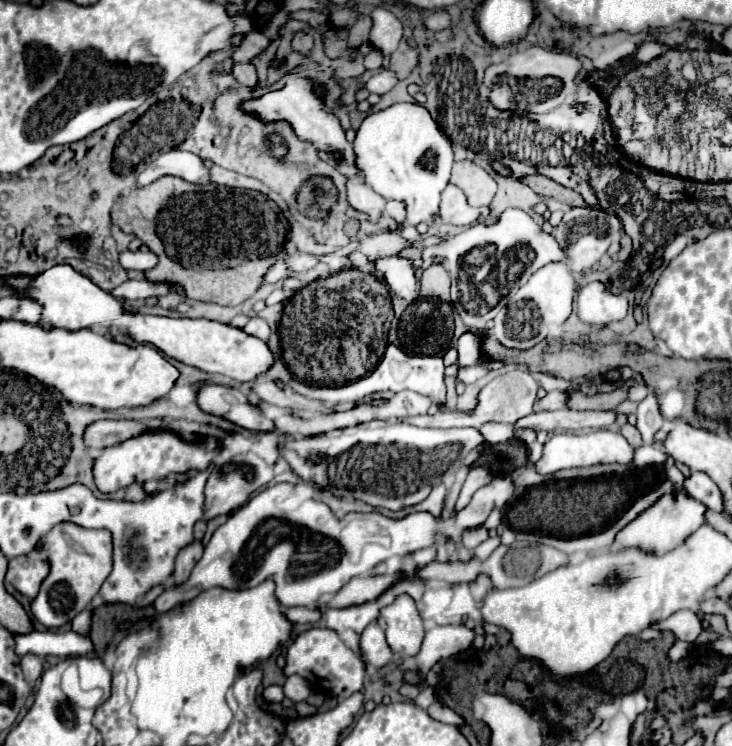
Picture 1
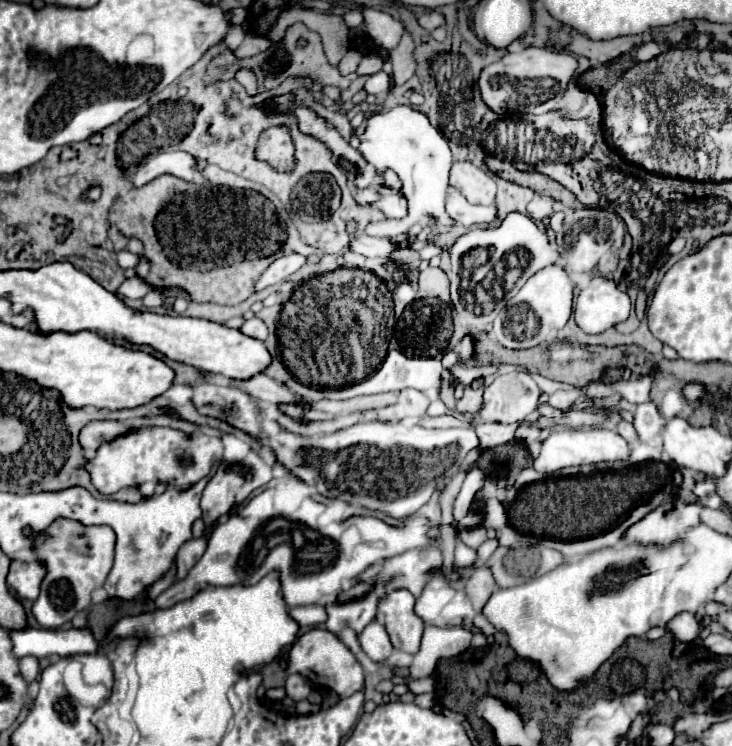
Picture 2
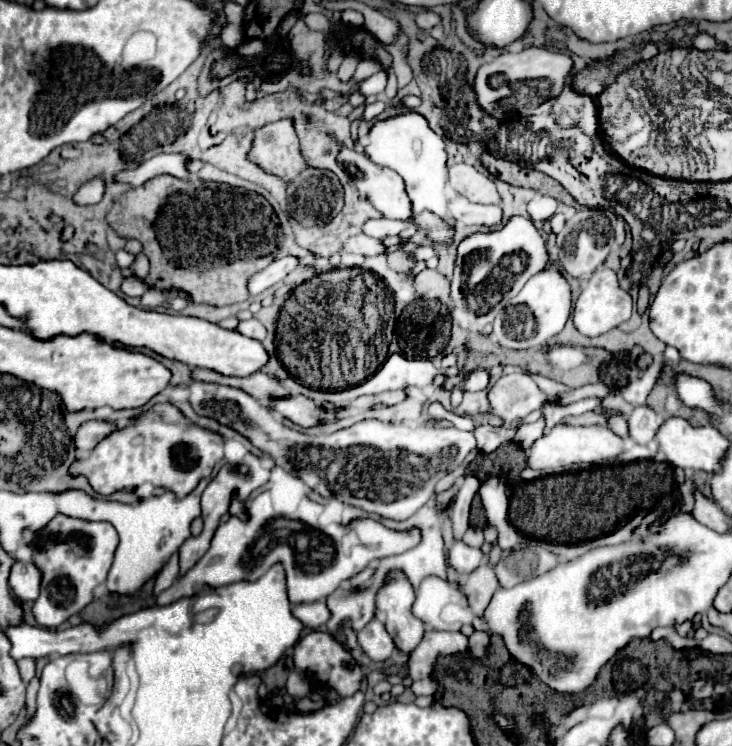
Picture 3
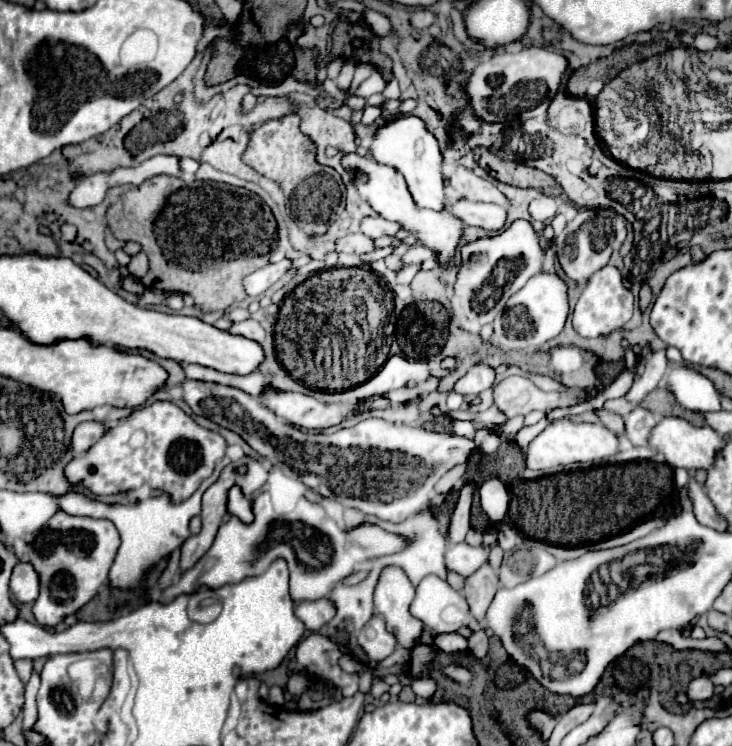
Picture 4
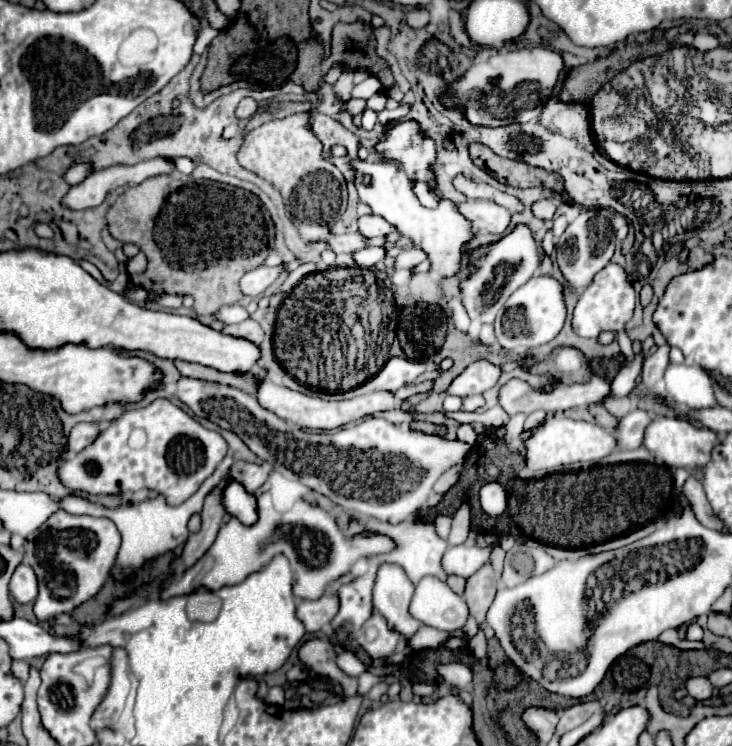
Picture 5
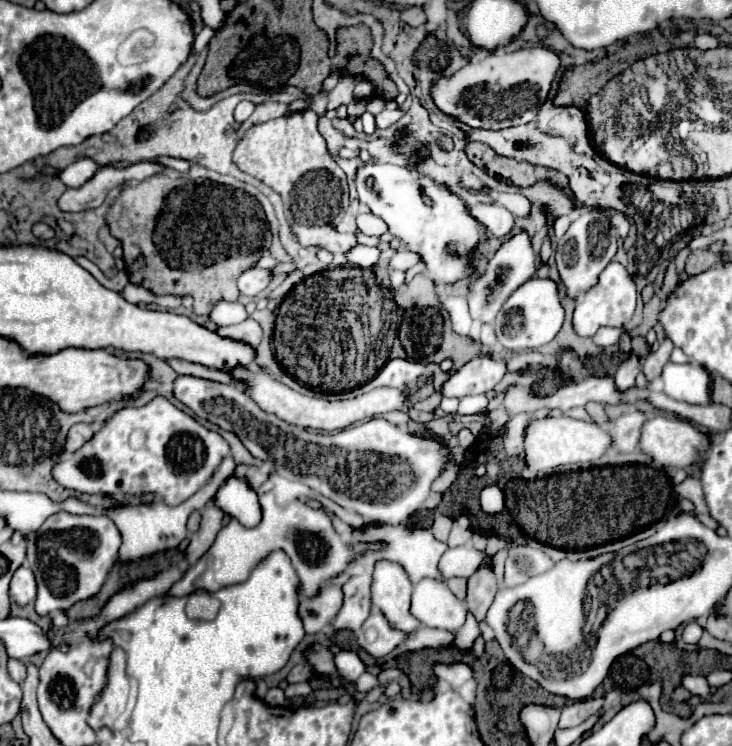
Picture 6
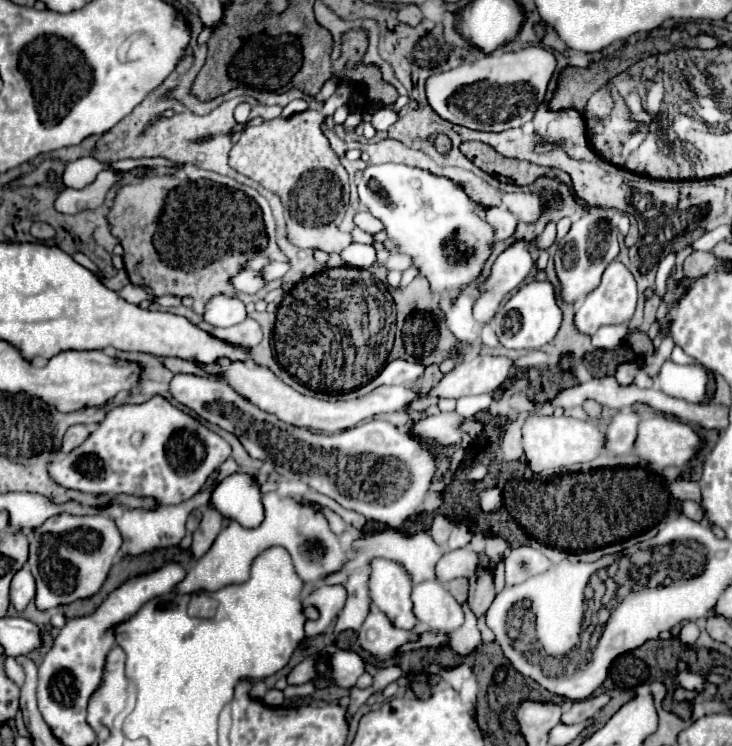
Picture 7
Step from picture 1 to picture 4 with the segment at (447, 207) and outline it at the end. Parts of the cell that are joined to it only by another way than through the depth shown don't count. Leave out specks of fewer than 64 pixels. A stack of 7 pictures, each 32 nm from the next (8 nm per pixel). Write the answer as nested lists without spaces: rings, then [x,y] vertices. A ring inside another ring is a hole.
[[[462,198],[454,202],[454,214],[470,226],[478,226],[490,232],[502,232],[506,224],[506,208],[498,204],[476,204]]]

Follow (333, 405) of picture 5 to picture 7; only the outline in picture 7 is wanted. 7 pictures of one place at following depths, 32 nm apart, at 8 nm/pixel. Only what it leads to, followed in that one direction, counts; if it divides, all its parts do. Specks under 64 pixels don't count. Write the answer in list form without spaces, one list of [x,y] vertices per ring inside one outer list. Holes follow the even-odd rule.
[[[218,358],[212,364],[202,364],[202,362],[194,362],[194,364],[200,366],[210,376],[224,378],[242,398],[256,404],[260,410],[276,414],[286,424],[300,426],[300,428],[314,428],[320,432],[338,432],[338,430],[352,428],[358,422],[372,418],[376,414],[402,410],[404,406],[408,406],[410,402],[420,398],[420,390],[412,388],[412,386],[380,386],[356,400],[334,400],[332,402],[332,400],[322,400],[322,398],[314,398],[314,396],[304,396],[304,394],[296,392],[294,388],[290,388],[288,384],[284,384],[270,368],[256,366],[252,362]]]

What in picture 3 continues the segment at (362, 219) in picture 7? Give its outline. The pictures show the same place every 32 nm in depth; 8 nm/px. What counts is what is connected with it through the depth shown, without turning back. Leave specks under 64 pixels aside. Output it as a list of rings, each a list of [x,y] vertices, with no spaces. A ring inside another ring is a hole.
[[[369,219],[363,226],[363,232],[368,236],[382,239],[388,236],[397,236],[411,225],[412,222],[410,220]]]

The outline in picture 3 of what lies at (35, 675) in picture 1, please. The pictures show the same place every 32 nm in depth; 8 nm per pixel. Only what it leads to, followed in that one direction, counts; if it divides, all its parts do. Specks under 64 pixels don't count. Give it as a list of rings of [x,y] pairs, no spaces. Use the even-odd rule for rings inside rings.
[[[24,658],[24,660],[18,660],[16,664],[18,664],[18,670],[20,670],[20,678],[28,684],[34,678],[34,674],[36,674],[34,660],[32,658]]]

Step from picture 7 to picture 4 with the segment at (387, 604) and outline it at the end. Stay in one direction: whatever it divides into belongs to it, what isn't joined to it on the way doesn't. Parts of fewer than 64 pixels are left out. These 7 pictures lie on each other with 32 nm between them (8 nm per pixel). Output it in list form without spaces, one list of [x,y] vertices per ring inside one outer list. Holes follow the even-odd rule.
[[[386,566],[374,590],[374,606],[376,612],[382,612],[388,630],[408,650],[414,648],[414,642],[424,626],[408,610],[412,596],[414,596],[414,586],[404,574],[404,570],[398,566]]]

